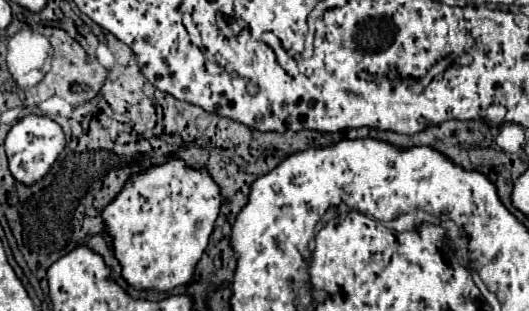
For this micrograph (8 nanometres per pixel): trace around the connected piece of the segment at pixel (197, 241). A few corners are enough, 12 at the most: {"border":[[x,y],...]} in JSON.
{"border":[[181,158],[101,210],[123,280],[169,292],[207,248],[221,192]]}

